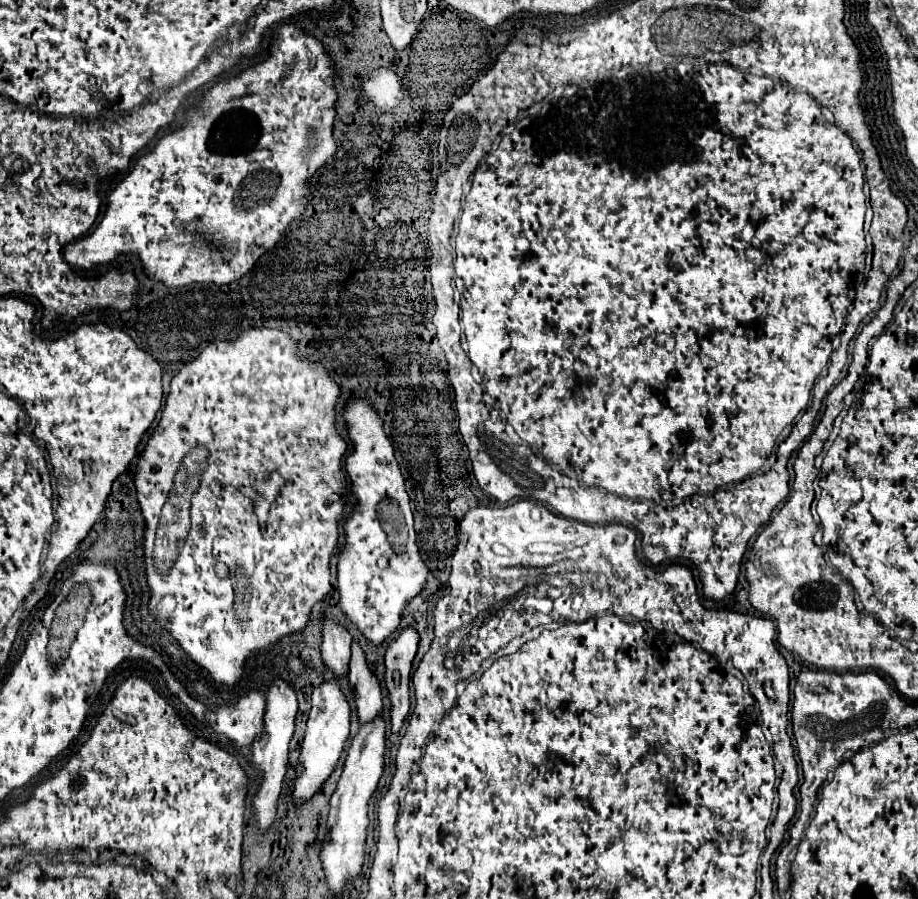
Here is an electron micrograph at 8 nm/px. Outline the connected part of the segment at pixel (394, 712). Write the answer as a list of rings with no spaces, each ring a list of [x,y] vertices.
[[[413,626],[401,630],[399,638],[393,640],[385,652],[385,684],[391,698],[391,726],[393,732],[399,732],[409,708],[409,682],[411,682],[411,666],[419,646],[419,632]]]

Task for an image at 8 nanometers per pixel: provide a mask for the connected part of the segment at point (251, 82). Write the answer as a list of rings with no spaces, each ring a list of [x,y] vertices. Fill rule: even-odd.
[[[277,24],[273,28],[273,46],[271,46],[271,56],[241,72],[239,76],[235,78],[223,78],[221,82],[217,82],[209,92],[203,94],[203,100],[199,102],[199,106],[187,116],[187,122],[183,128],[171,132],[171,134],[165,134],[157,146],[141,156],[135,166],[123,176],[123,180],[119,180],[111,192],[107,194],[109,196],[109,204],[95,228],[93,234],[81,238],[79,242],[75,244],[69,244],[65,248],[65,260],[71,264],[71,266],[79,266],[83,270],[89,270],[89,268],[95,268],[99,264],[107,264],[111,262],[113,258],[117,258],[119,254],[137,254],[145,266],[145,272],[147,276],[155,278],[155,280],[161,280],[165,282],[165,286],[183,286],[183,284],[191,284],[191,282],[213,282],[213,284],[229,284],[233,280],[239,280],[257,260],[261,254],[265,254],[267,250],[271,250],[275,246],[275,242],[281,238],[283,230],[291,224],[291,220],[295,220],[301,210],[307,206],[307,200],[305,196],[309,194],[309,188],[305,188],[305,182],[315,174],[315,170],[319,166],[323,166],[335,152],[335,142],[333,142],[333,134],[331,134],[331,128],[333,128],[333,118],[335,118],[335,100],[337,100],[337,92],[333,88],[333,62],[329,60],[329,56],[325,54],[325,48],[311,36],[307,36],[305,32],[301,32],[299,28],[295,28],[293,24]],[[191,218],[199,218],[199,224],[195,230],[189,230],[189,220]]]

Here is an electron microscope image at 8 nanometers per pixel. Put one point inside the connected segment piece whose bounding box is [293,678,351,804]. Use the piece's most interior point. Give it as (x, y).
(328, 724)

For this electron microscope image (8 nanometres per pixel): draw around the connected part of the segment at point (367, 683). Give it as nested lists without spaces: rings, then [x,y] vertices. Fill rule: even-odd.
[[[353,642],[353,656],[349,662],[349,684],[355,688],[355,702],[359,722],[369,722],[383,710],[381,682],[365,660],[365,652],[359,642]]]

